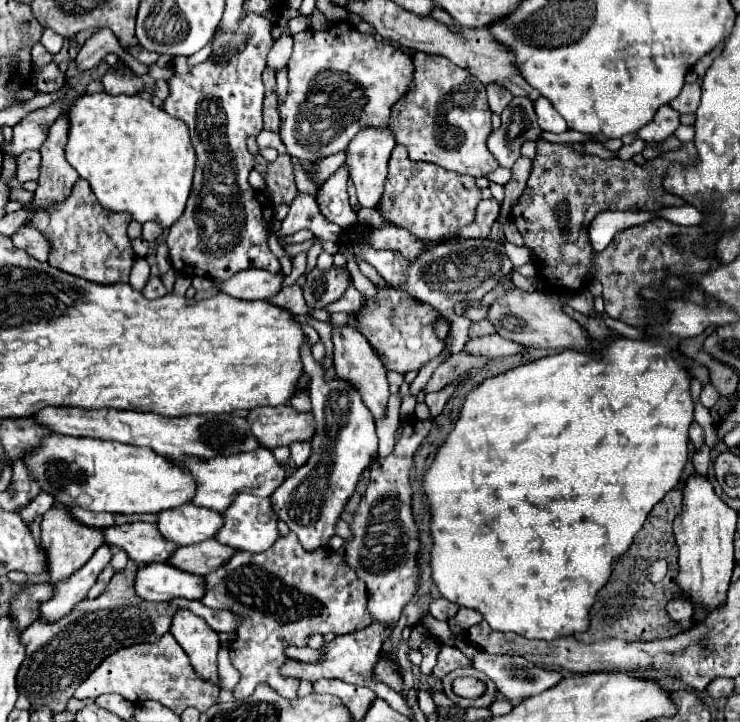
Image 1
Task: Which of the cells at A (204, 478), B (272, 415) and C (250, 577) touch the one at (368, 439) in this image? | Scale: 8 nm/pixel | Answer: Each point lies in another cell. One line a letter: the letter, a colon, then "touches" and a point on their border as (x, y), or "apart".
A: touches (277, 487)
B: touches (315, 424)
C: touches (303, 546)

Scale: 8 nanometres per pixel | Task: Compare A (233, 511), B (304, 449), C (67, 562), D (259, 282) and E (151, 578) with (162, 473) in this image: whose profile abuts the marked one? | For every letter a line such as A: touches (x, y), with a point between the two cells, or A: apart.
A: apart
B: apart
C: touches (62, 503)
D: apart
E: apart

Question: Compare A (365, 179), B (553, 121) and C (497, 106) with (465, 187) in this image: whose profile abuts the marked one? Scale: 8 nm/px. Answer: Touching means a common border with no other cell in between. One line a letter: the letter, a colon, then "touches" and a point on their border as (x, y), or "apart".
A: touches (386, 177)
B: apart
C: apart

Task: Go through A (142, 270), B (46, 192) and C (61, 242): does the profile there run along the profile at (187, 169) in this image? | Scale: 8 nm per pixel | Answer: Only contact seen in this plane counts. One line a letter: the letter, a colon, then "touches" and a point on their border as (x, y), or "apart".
A: apart
B: touches (65, 145)
C: touches (99, 201)

